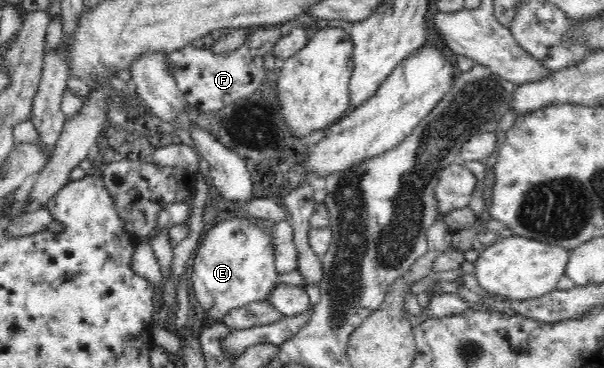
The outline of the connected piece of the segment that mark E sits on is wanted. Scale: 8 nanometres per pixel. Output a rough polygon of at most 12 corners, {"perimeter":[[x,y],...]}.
{"perimeter":[[214,225],[192,266],[195,296],[220,322],[279,283],[269,228]]}

